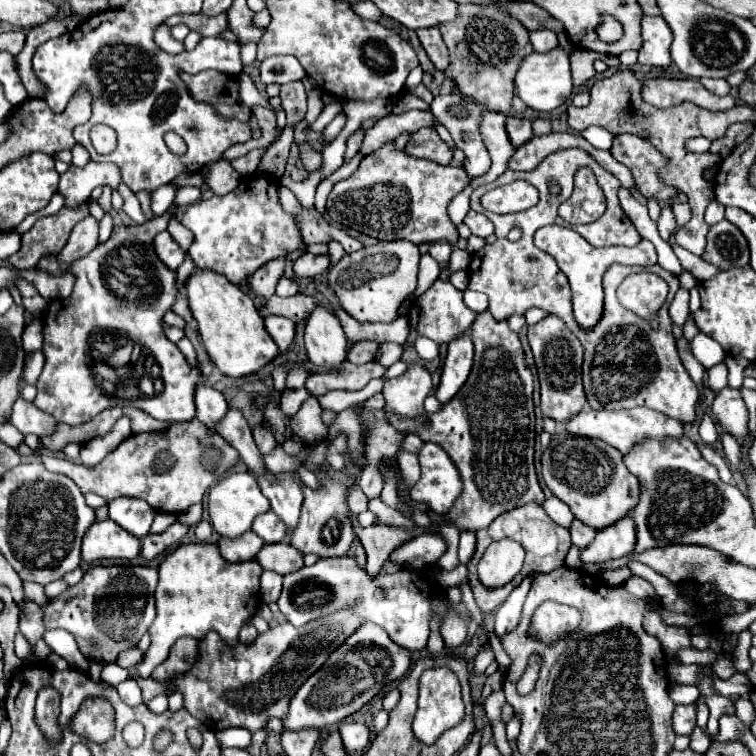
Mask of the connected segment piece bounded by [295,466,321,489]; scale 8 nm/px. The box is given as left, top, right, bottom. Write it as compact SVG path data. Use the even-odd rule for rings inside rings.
M303 466L297 468L297 470L295 470L295 474L299 476L301 482L304 485L309 486L313 489L321 488L315 474L311 473Z

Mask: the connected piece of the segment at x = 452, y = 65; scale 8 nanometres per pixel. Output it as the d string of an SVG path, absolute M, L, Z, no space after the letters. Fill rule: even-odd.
M497 4L487 6L459 6L457 20L449 24L439 24L439 30L443 34L443 40L449 48L449 66L445 70L445 76L449 76L457 90L465 94L469 100L475 100L487 110L501 112L505 116L513 110L513 98L515 98L515 84L513 78L517 74L517 68L521 60L533 52L529 44L529 32L527 28L503 12Z

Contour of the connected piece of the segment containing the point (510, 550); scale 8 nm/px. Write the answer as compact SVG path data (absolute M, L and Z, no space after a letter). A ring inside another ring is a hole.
M503 539L499 540L499 542L493 542L493 544L485 550L483 558L481 558L479 564L477 564L478 579L487 588L503 586L510 581L510 577L512 577L514 573L521 571L524 558L525 550L521 544L515 542L515 540Z

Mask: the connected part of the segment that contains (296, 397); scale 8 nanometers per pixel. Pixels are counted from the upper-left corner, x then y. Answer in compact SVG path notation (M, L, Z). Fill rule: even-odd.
M301 388L301 390L285 390L283 396L281 396L281 408L283 408L283 412L291 418L299 410L299 404L304 402L308 396L309 394L305 388Z

